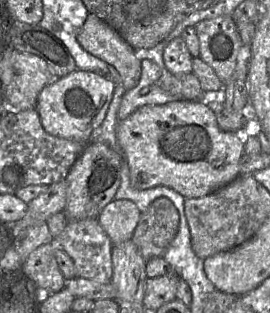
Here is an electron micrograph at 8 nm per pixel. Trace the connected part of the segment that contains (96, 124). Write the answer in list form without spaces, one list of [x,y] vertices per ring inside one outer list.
[[[76,69],[65,77],[45,86],[38,96],[36,110],[41,124],[50,135],[78,142],[89,142],[92,132],[99,128],[106,116],[115,83],[95,72]]]

